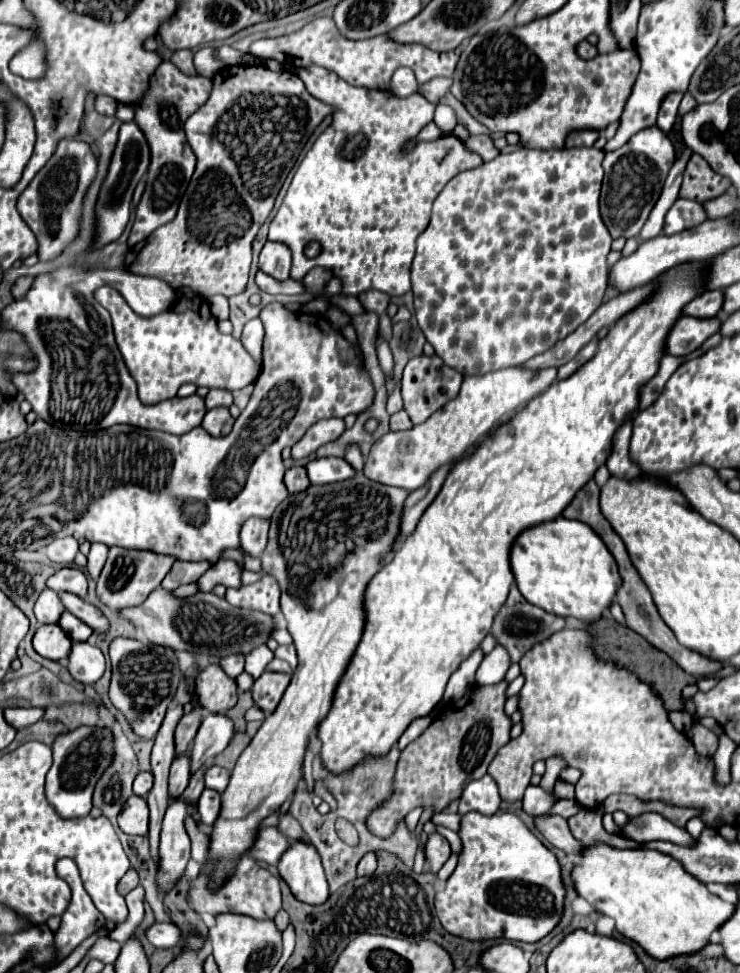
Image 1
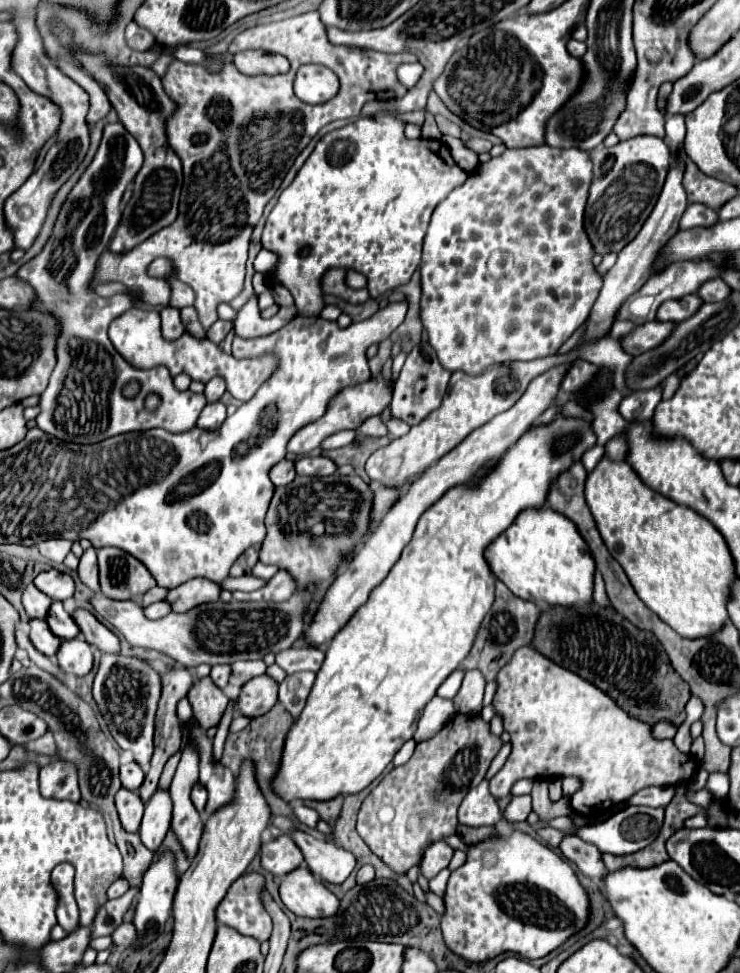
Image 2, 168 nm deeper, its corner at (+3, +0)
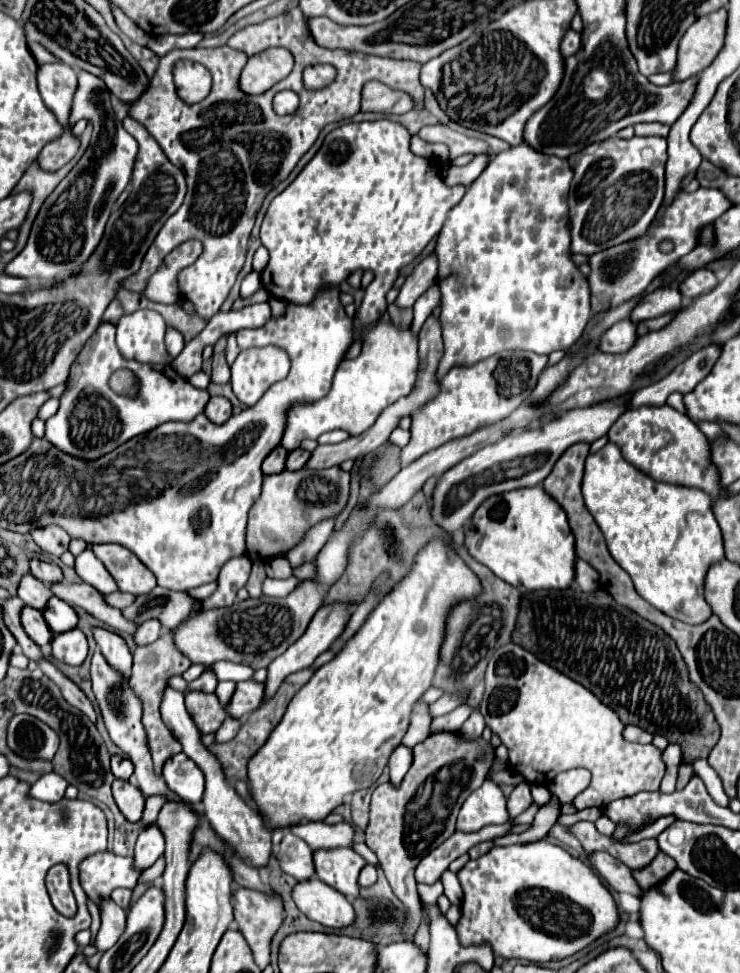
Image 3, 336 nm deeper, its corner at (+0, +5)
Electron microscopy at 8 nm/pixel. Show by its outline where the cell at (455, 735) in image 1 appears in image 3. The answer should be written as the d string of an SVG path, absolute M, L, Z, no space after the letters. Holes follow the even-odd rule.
M458 732L430 734L414 746L414 762L400 786L380 784L370 802L370 822L366 844L378 856L378 862L394 890L408 908L406 940L414 938L420 924L420 896L416 892L416 864L456 832L456 818L464 800L488 778L494 760L494 746L482 736L468 740Z

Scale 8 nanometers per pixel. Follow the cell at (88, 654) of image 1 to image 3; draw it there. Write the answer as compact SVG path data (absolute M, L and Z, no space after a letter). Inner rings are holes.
M78 628L56 634L52 638L50 646L52 646L52 656L58 662L64 662L64 664L70 664L70 666L80 666L88 656L86 636Z

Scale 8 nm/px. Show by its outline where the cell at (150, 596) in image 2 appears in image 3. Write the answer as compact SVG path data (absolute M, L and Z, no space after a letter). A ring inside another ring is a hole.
M112 592L112 594L108 594L106 598L110 600L110 604L112 604L114 608L128 608L128 606L134 604L134 600L136 600L136 596L124 594L124 592Z

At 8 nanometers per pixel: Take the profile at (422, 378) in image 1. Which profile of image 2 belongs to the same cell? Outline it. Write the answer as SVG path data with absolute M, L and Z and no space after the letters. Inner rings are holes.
M419 343L417 347L413 347L399 373L399 379L395 381L393 401L389 407L391 417L401 419L407 425L417 425L419 421L423 421L433 409L437 409L441 405L449 377L451 377L451 373L441 367L441 363L429 343Z

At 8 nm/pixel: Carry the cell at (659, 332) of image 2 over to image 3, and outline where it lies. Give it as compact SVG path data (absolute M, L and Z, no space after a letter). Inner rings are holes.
M632 320L616 322L610 330L604 332L604 340L600 340L602 352L628 352L638 340L638 326Z

